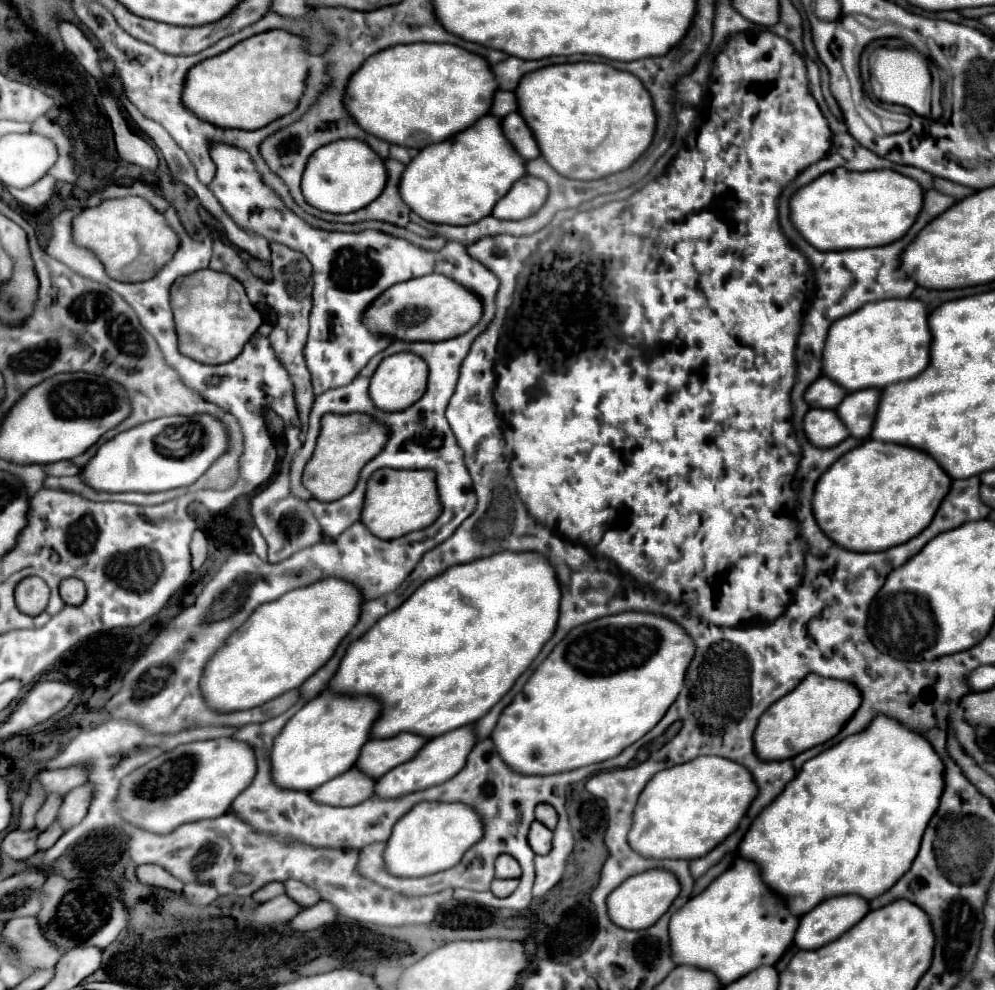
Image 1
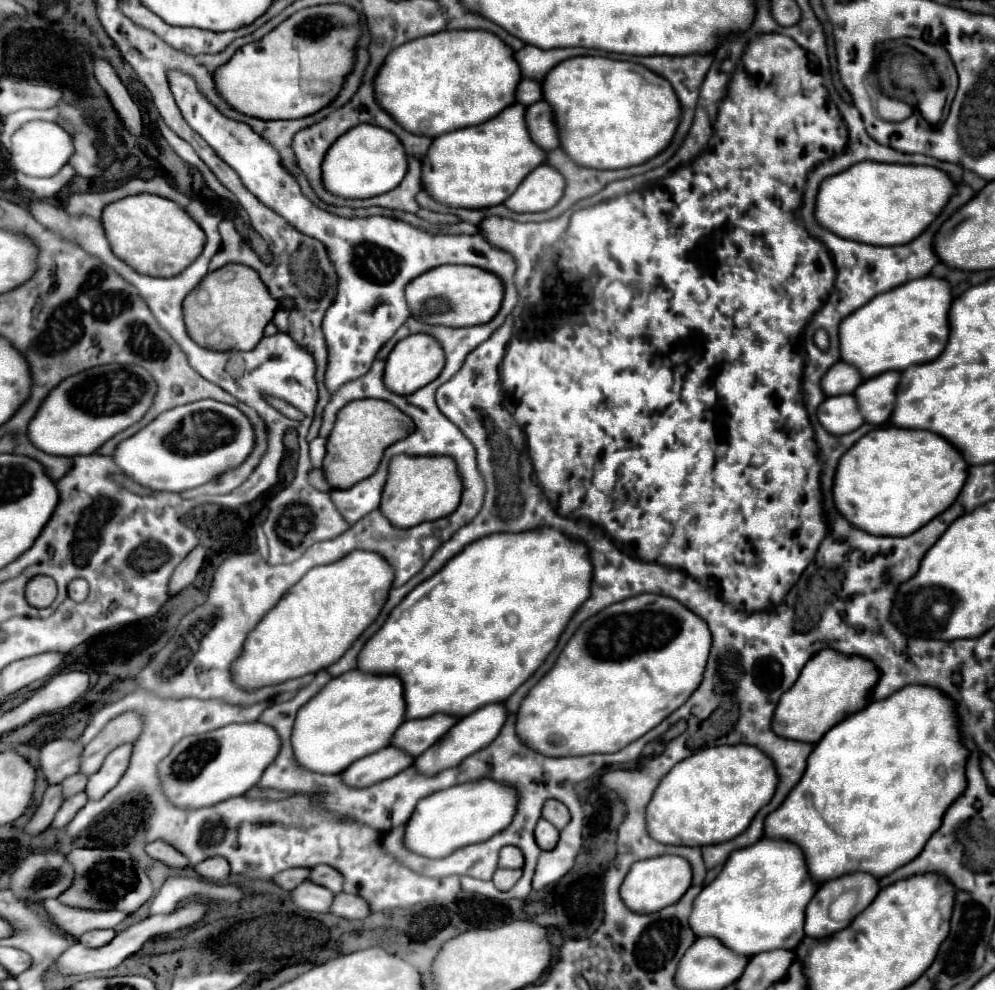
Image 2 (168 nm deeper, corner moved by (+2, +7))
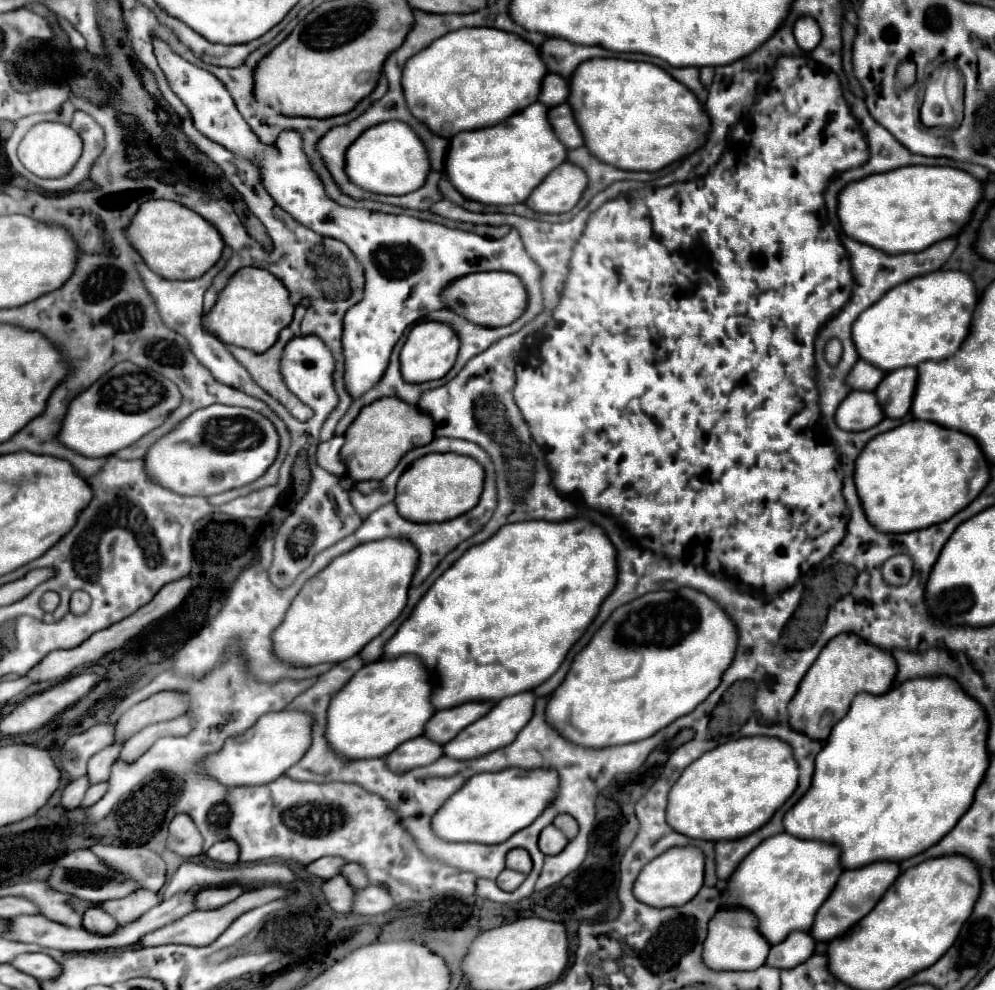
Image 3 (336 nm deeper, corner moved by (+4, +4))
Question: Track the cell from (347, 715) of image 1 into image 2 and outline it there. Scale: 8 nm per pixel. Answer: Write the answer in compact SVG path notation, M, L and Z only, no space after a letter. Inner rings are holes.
M350 670L332 678L298 712L292 736L294 756L312 772L344 772L352 762L390 746L394 732L406 720L404 714L404 686L398 676Z

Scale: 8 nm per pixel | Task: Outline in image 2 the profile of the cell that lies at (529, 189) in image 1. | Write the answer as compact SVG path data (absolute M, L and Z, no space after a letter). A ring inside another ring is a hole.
M542 164L524 178L518 190L504 204L514 212L546 212L558 204L564 188L564 176L556 168Z

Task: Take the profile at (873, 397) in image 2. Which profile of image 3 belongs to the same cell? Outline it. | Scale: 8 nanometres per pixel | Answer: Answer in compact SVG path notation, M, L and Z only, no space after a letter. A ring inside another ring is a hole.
M916 367L890 371L874 389L874 395L878 397L878 403L884 411L884 417L902 419L910 411L914 387L916 387Z

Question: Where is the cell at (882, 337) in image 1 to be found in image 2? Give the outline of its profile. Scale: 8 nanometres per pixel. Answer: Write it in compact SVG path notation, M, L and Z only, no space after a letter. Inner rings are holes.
M934 276L906 282L890 292L878 294L868 304L852 312L840 324L842 360L854 364L864 378L874 378L888 370L906 370L912 364L936 360L946 348L950 334L952 286Z

